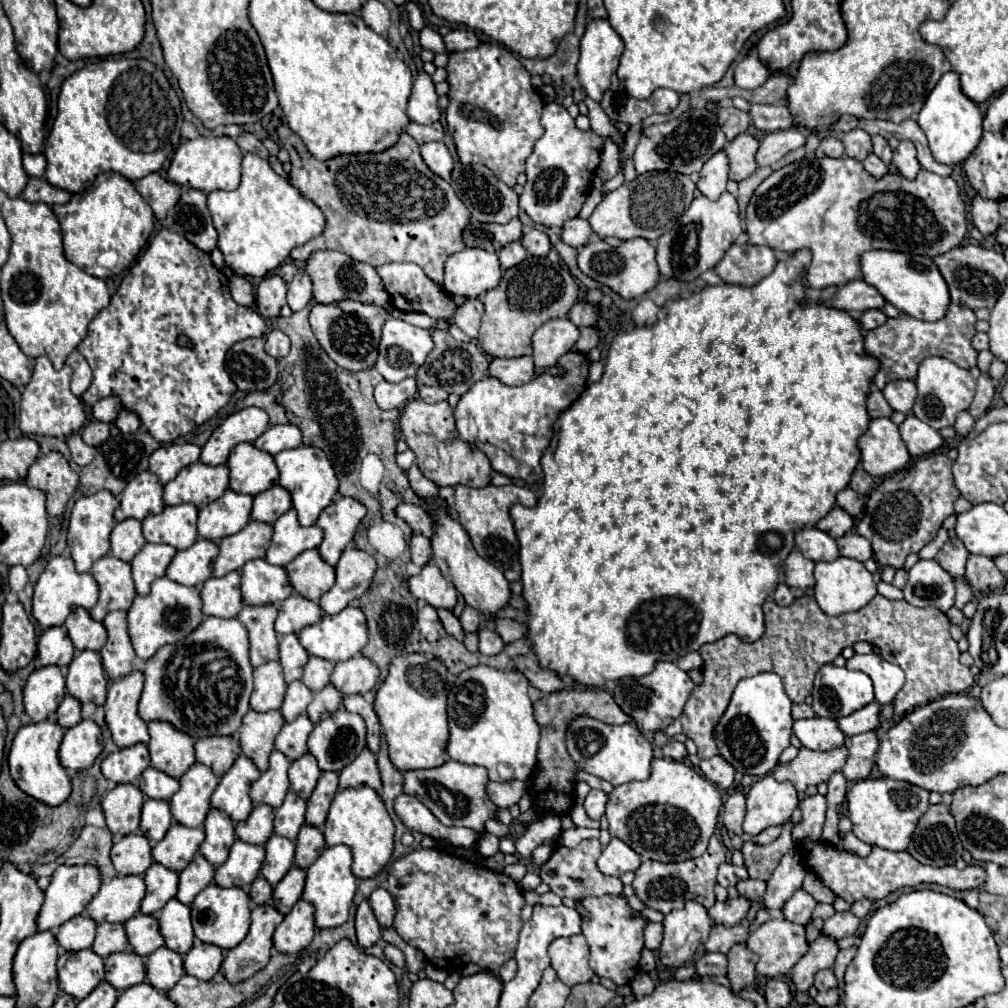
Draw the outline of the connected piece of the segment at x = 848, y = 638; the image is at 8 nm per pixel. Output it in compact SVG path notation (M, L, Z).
M803 596L791 606L777 606L773 600L763 604L765 612L765 632L755 642L745 642L735 634L705 644L699 648L703 658L703 682L695 686L689 702L683 708L683 716L667 726L665 734L671 738L675 734L685 734L697 744L699 758L717 756L715 748L715 724L721 720L735 684L747 676L759 672L775 672L785 684L785 692L793 702L805 702L811 694L815 674L823 664L833 662L845 646L865 640L877 646L885 660L895 662L907 674L907 682L895 698L895 714L907 714L917 706L937 700L945 694L967 692L973 684L973 674L967 666L959 662L957 642L949 636L949 620L937 608L917 608L905 600L887 600L875 596L867 606L857 612L847 612L839 616L827 616L817 606L815 598Z

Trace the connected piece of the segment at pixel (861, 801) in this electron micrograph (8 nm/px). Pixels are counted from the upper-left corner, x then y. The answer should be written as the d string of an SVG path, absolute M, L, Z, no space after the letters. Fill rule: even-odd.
M865 778L855 782L847 792L847 816L853 822L853 834L871 844L893 852L905 852L919 816L929 808L929 792L891 778Z

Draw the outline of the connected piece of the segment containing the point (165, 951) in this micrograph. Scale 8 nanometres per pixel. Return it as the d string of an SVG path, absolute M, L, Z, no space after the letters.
M167 946L157 948L145 962L147 968L147 982L153 984L157 990L171 990L177 980L181 978L183 958L177 952L171 952Z

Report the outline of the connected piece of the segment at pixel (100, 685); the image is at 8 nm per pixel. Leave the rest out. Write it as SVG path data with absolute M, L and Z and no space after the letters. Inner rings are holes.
M77 650L67 670L67 692L79 702L105 704L107 678L99 652Z

